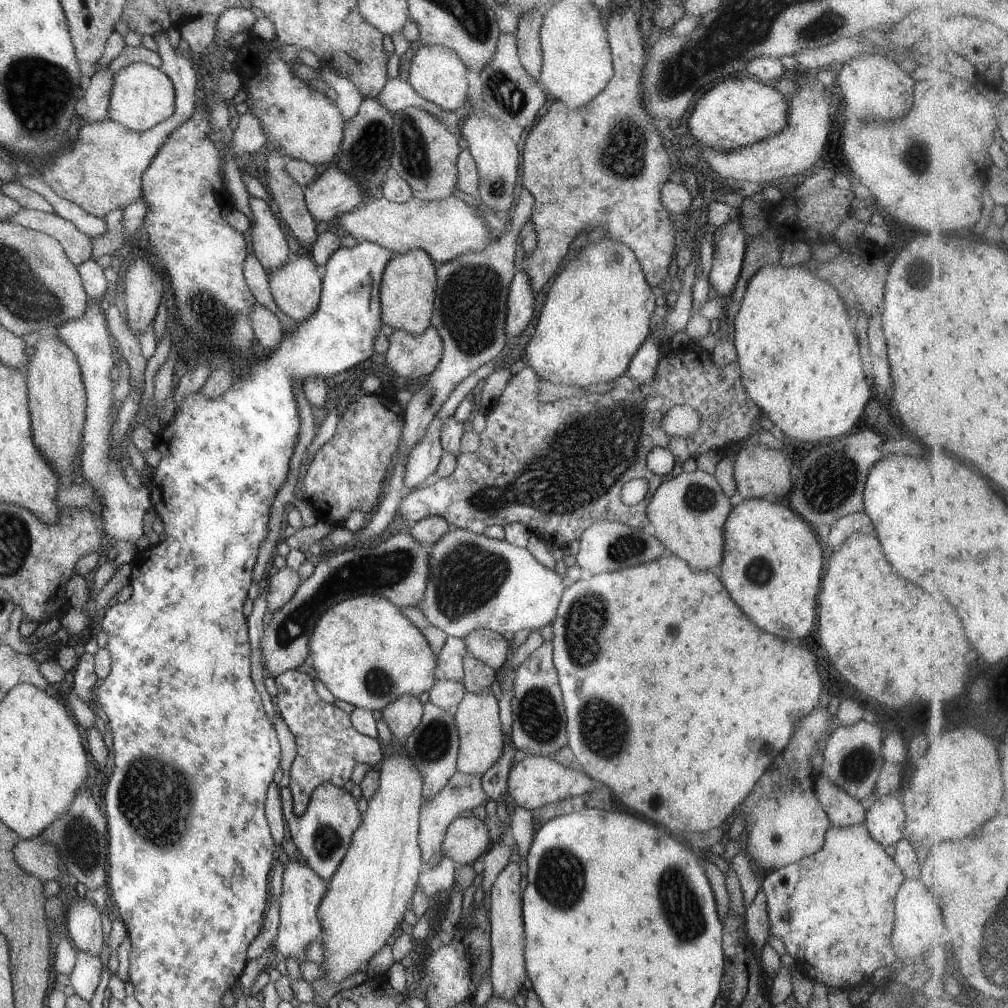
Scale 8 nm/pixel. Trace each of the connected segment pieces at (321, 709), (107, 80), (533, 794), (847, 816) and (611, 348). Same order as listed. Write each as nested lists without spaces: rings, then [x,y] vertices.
[[[297,669],[285,671],[274,677],[277,694],[274,699],[277,711],[293,734],[296,755],[290,765],[288,787],[293,808],[302,812],[313,788],[329,782],[333,786],[347,787],[349,776],[357,764],[376,768],[381,762],[378,740],[359,734],[349,720],[349,714],[325,703],[313,689],[313,680]]]
[[[100,67],[90,77],[89,85],[82,91],[83,104],[87,106],[83,112],[82,119],[85,122],[101,122],[107,118],[109,92],[113,86],[113,76],[109,68]]]
[[[526,755],[511,766],[506,779],[506,789],[517,806],[532,811],[545,804],[585,794],[593,790],[592,781],[582,770],[563,767],[549,757]]]
[[[825,776],[814,778],[815,796],[832,826],[851,826],[864,822],[866,809],[861,802],[839,790]]]
[[[605,238],[587,243],[565,265],[549,288],[540,308],[534,334],[525,346],[525,358],[536,376],[551,384],[586,387],[613,381],[630,363],[637,348],[649,334],[649,323],[654,318],[654,297],[641,272],[634,252],[625,244]]]

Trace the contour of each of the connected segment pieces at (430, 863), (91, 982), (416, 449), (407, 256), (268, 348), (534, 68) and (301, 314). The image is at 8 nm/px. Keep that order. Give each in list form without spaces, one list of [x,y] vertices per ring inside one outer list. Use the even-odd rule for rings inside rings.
[[[453,772],[453,776],[447,780],[447,784],[435,794],[435,798],[431,798],[429,802],[422,802],[418,816],[418,836],[417,842],[419,850],[421,850],[421,862],[423,868],[434,868],[441,860],[441,842],[443,835],[449,823],[459,817],[461,810],[473,810],[477,806],[485,805],[488,801],[483,788],[481,788],[481,780],[478,775]]]
[[[77,951],[75,964],[68,974],[69,984],[73,988],[74,994],[81,1000],[89,1002],[99,982],[99,974],[101,974],[99,957]]]
[[[435,417],[429,426],[425,428],[425,434],[421,440],[411,448],[406,458],[404,477],[402,484],[405,488],[415,488],[433,473],[441,458],[442,448],[440,445],[440,428],[443,420]]]
[[[411,248],[400,255],[394,254],[385,265],[380,280],[378,297],[381,322],[393,330],[421,334],[430,325],[435,287],[436,267],[426,252]]]
[[[256,302],[255,306],[249,310],[249,322],[254,339],[261,348],[266,353],[273,352],[281,342],[284,331],[277,316]]]
[[[543,9],[531,10],[519,17],[514,32],[519,62],[535,82],[539,82],[541,64],[539,28],[542,13]]]
[[[298,251],[297,254],[298,256],[295,256],[293,260],[285,261],[285,264],[279,266],[277,270],[269,272],[268,285],[277,308],[299,324],[299,322],[307,320],[317,308],[322,277],[320,268],[310,259],[308,252]]]

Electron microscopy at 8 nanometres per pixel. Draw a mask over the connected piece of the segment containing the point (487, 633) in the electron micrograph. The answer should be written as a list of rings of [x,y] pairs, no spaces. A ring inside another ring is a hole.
[[[479,629],[461,638],[467,651],[475,660],[486,664],[493,671],[505,666],[505,660],[509,655],[508,642],[503,636],[489,629]]]

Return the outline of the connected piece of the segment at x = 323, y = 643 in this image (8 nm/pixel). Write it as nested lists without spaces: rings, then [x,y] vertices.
[[[355,595],[327,608],[309,636],[311,668],[337,700],[379,712],[401,695],[419,696],[438,677],[436,658],[419,629],[386,598]]]

